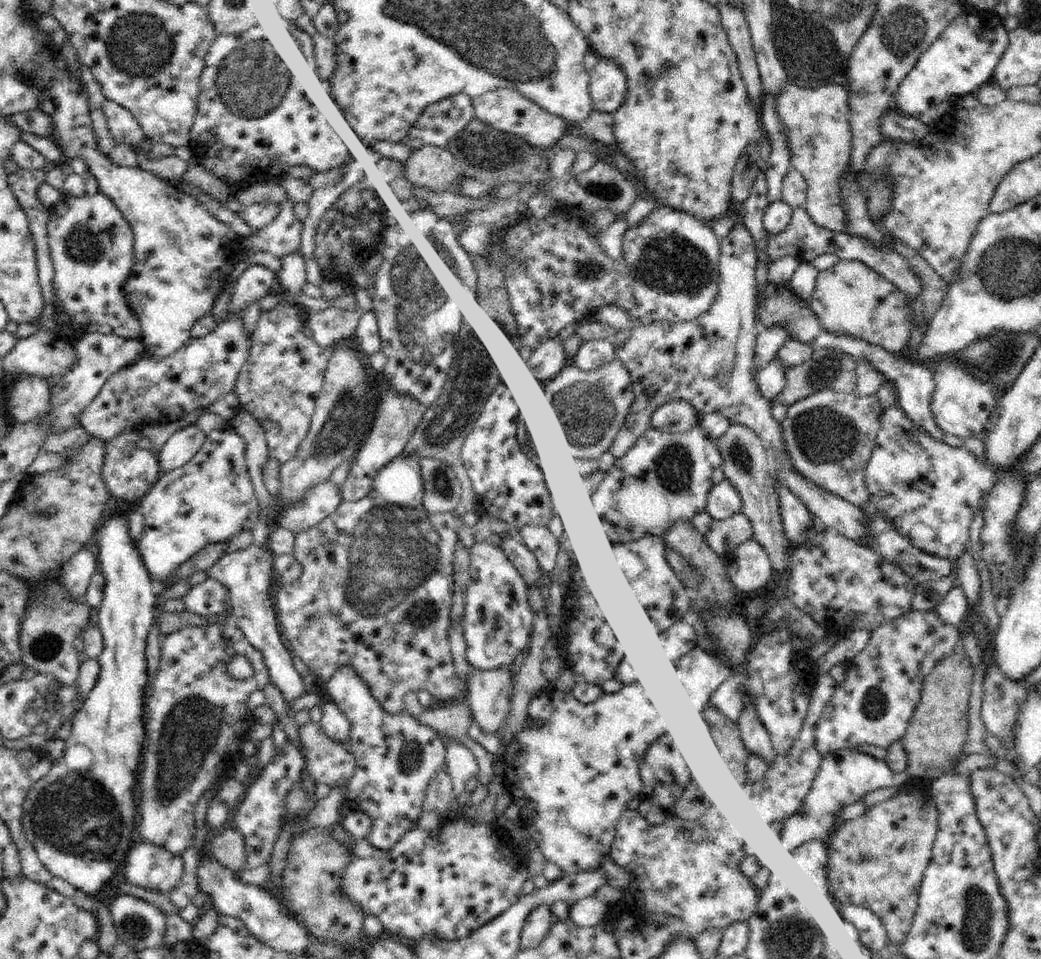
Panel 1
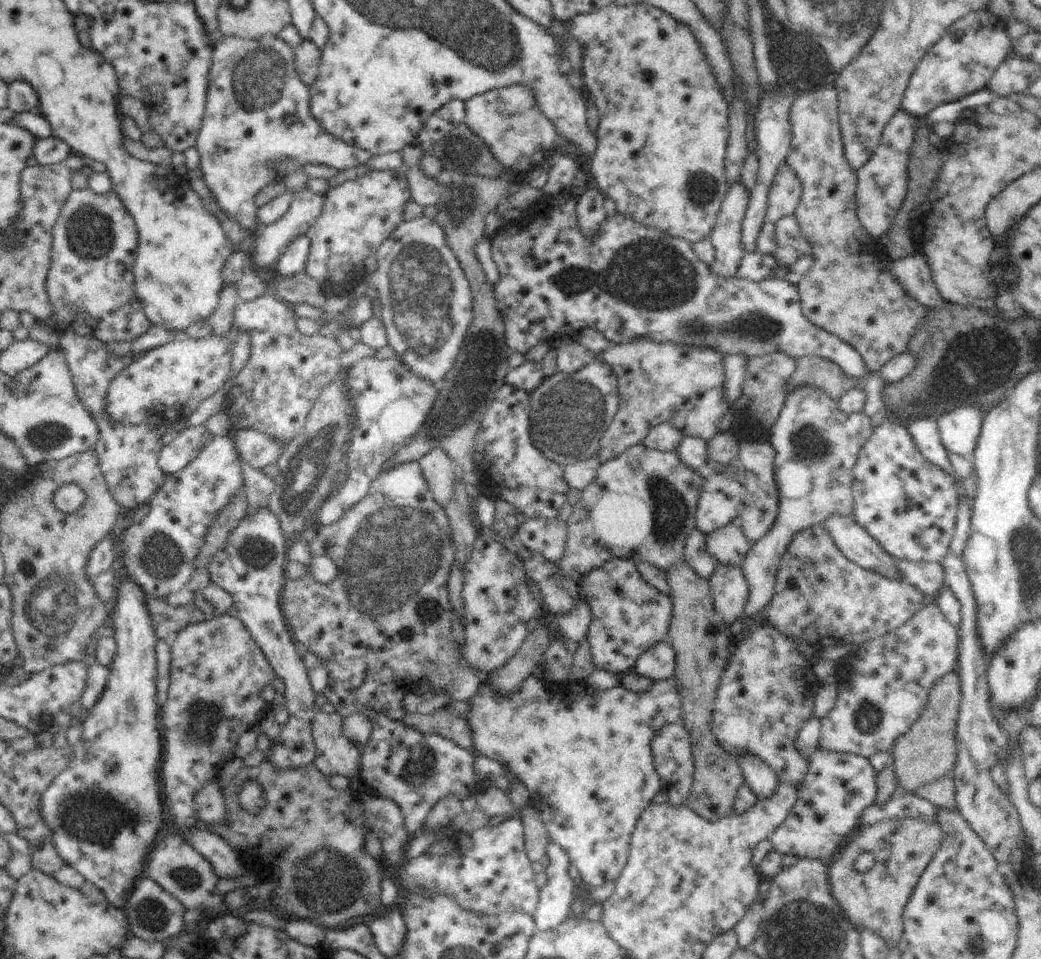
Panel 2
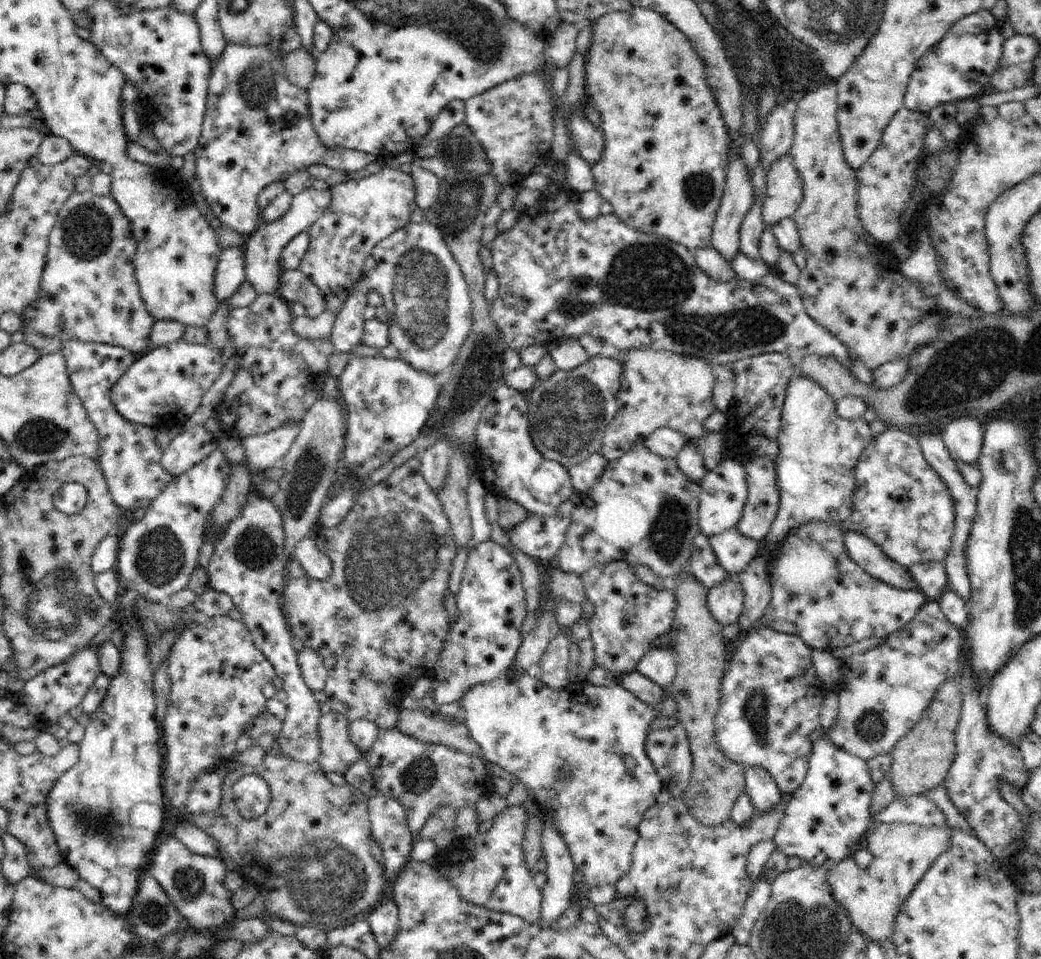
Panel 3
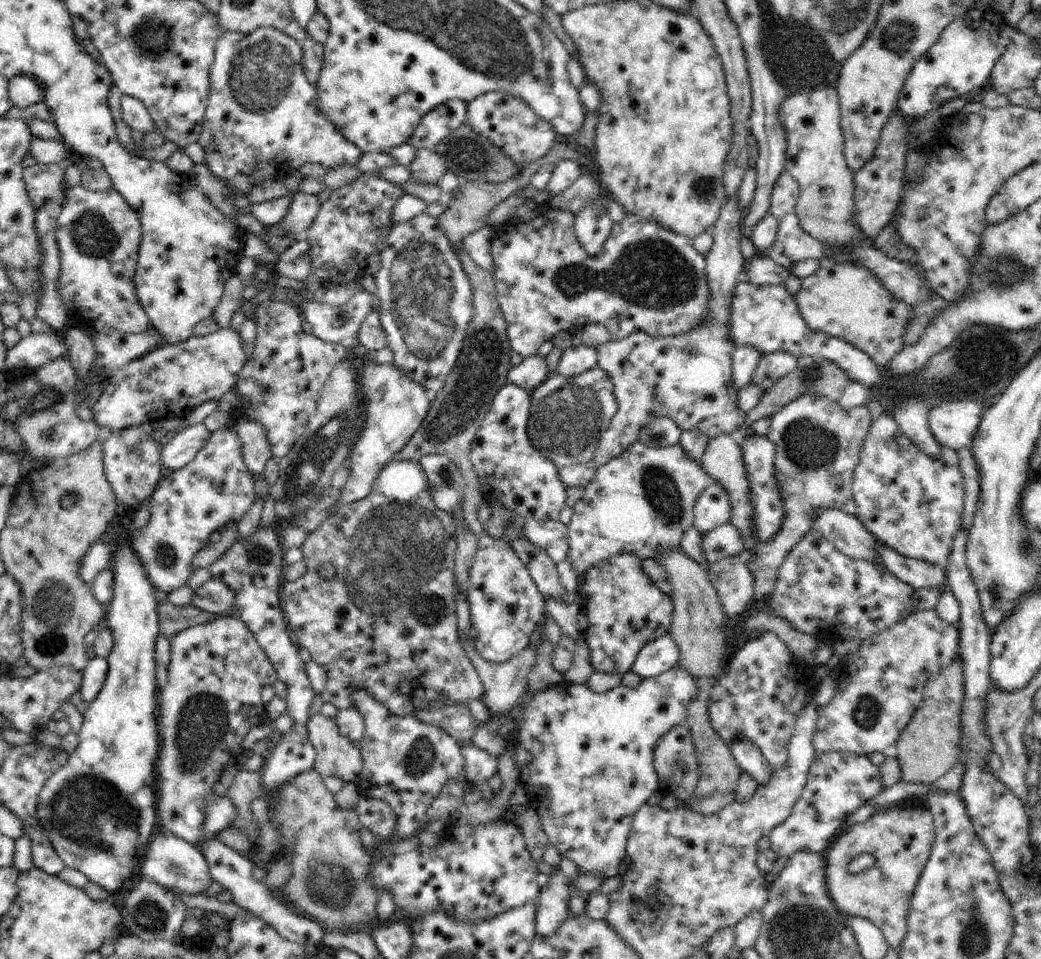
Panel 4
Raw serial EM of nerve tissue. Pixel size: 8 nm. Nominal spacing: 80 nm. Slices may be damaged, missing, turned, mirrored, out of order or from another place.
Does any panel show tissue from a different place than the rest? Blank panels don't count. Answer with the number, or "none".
none

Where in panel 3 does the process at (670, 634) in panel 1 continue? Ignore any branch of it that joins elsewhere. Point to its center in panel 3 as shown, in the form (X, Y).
(660, 665)

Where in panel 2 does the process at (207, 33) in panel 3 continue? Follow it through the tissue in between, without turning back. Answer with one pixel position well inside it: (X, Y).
(208, 2)

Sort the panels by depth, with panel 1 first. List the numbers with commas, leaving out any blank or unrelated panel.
1, 4, 2, 3

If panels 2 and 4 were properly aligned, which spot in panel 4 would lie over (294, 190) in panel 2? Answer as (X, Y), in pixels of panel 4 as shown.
(294, 190)

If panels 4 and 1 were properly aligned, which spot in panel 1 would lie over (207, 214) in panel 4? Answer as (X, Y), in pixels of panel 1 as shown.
(197, 220)

